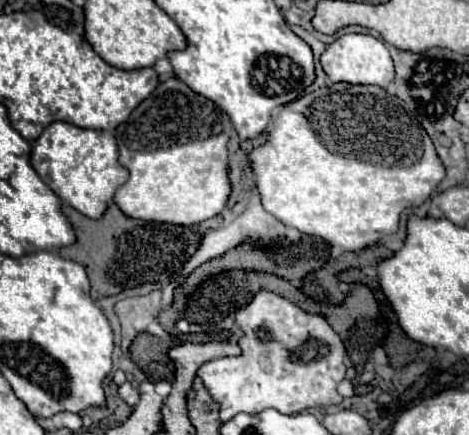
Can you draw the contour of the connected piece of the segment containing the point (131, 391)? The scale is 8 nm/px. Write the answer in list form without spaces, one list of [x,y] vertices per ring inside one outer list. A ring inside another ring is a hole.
[[[126,381],[124,385],[120,385],[118,395],[120,395],[128,405],[136,405],[136,403],[140,401],[140,393],[138,393],[138,389],[136,389],[130,381]]]

